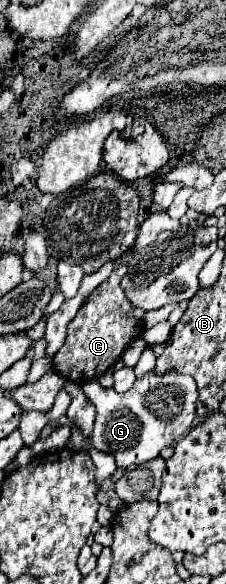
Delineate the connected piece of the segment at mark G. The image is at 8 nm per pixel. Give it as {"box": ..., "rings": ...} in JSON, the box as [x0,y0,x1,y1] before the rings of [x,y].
{"box":[82,369,196,469],"rings":[[[176,369],[164,375],[156,375],[154,371],[150,371],[136,379],[126,393],[104,389],[96,379],[86,381],[82,389],[86,397],[96,405],[92,447],[104,453],[112,453],[120,469],[158,457],[164,447],[172,445],[190,431],[196,417],[196,381]]]}

